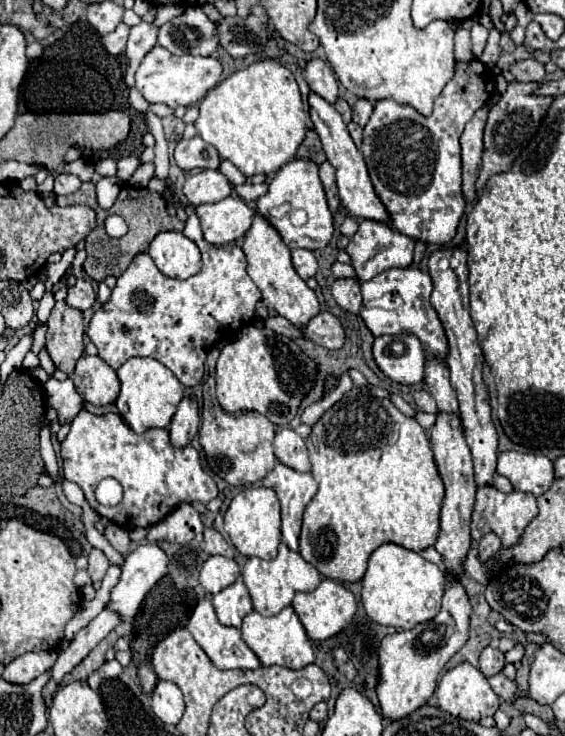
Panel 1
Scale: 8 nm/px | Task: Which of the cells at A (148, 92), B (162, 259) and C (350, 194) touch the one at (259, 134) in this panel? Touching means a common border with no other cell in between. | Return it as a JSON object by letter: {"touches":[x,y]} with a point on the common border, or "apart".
{"A":{"touches":[208,91]},"B":"apart","C":{"touches":[309,116]}}

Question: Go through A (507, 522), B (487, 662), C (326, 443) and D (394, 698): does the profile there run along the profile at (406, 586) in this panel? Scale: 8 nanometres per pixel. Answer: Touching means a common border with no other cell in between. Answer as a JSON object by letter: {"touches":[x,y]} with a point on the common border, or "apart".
{"A":"apart","B":"apart","C":{"touches":[381,544]},"D":{"touches":[432,617]}}

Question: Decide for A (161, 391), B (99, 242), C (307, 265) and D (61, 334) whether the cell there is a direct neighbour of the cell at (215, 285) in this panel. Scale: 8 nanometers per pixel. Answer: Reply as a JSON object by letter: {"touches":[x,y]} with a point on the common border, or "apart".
{"A":{"touches":[156,360]},"B":{"touches":[130,262]},"C":"apart","D":{"touches":[85,330]}}

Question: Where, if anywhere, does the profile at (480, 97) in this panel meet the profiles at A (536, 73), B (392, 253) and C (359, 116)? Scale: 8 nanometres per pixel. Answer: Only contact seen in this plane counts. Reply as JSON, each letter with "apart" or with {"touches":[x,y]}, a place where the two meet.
{"A":"apart","B":{"touches":[401,232]},"C":{"touches":[370,116]}}

